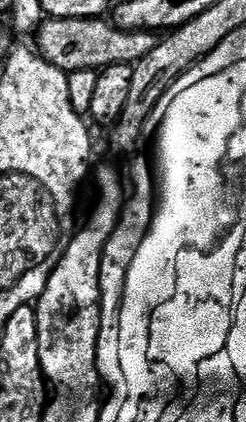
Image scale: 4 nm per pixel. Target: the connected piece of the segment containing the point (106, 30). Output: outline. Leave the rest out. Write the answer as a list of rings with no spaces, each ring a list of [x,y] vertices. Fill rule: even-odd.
[[[53,17],[45,19],[41,21],[39,29],[36,30],[34,40],[36,40],[34,42],[35,48],[40,56],[45,57],[50,64],[66,74],[78,71],[101,71],[114,64],[136,65],[142,59],[146,59],[146,55],[150,55],[150,51],[154,51],[154,47],[158,43],[157,34],[153,30],[119,29],[111,20],[104,17],[91,17],[90,19],[58,19]]]

